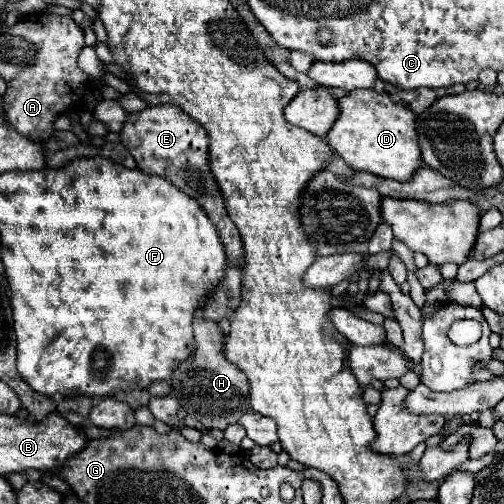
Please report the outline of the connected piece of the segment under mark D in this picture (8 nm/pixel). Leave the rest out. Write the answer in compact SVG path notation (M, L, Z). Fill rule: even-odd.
M353 89L349 95L337 99L337 105L339 117L325 137L331 149L357 171L369 171L385 179L409 181L417 167L421 167L415 113L403 103L393 103L387 93L377 93L373 89Z

